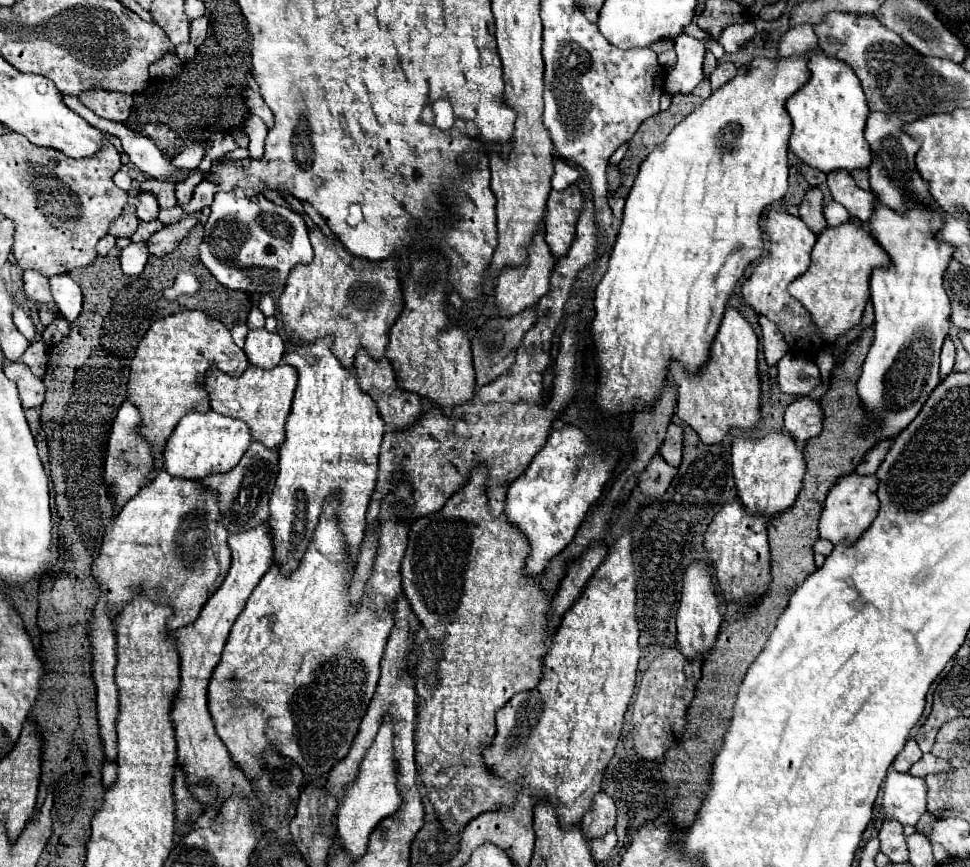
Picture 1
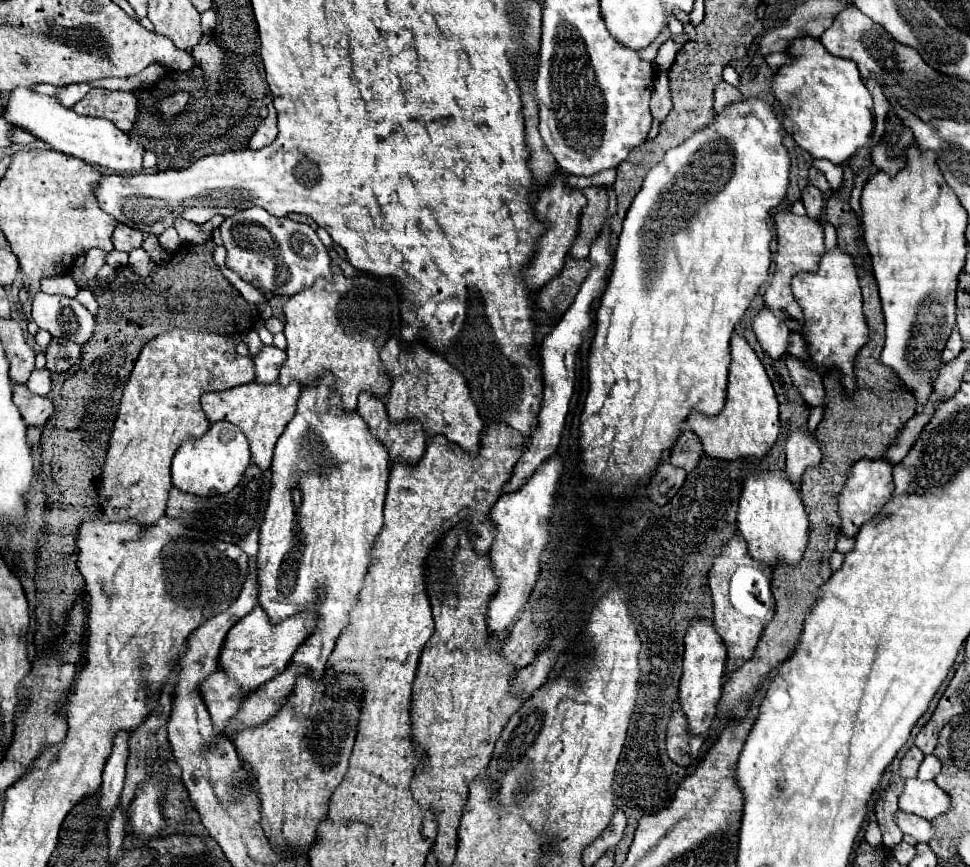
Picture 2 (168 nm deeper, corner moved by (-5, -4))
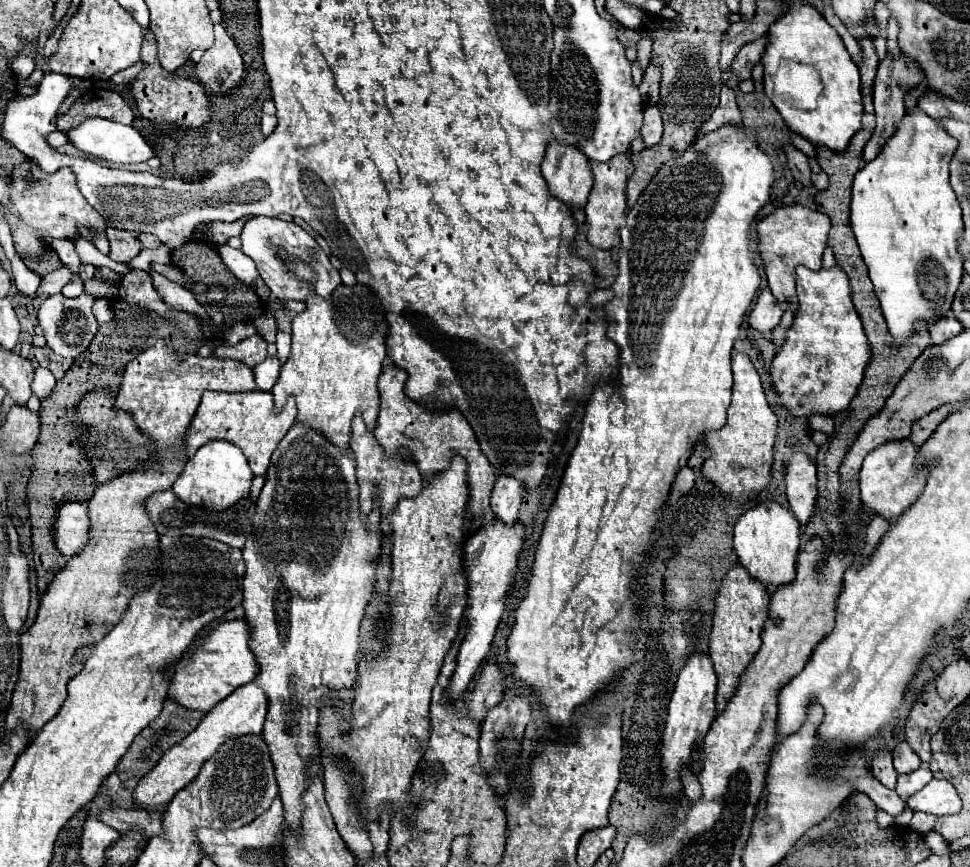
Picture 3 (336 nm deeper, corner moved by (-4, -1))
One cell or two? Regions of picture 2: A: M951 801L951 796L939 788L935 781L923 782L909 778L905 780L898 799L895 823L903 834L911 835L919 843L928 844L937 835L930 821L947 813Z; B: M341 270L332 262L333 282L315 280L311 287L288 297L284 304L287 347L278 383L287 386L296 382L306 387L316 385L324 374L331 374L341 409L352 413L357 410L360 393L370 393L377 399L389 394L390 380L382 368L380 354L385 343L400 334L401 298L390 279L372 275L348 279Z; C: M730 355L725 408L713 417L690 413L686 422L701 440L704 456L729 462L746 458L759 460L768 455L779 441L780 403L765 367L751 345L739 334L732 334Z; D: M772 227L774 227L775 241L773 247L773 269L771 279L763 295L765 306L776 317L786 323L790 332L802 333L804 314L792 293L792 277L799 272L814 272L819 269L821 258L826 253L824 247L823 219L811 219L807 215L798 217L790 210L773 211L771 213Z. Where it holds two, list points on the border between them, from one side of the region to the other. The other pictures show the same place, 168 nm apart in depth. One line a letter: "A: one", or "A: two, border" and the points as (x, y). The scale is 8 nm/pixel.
A: two, border (899, 809), (917, 814), (929, 822)
B: one
C: one
D: one

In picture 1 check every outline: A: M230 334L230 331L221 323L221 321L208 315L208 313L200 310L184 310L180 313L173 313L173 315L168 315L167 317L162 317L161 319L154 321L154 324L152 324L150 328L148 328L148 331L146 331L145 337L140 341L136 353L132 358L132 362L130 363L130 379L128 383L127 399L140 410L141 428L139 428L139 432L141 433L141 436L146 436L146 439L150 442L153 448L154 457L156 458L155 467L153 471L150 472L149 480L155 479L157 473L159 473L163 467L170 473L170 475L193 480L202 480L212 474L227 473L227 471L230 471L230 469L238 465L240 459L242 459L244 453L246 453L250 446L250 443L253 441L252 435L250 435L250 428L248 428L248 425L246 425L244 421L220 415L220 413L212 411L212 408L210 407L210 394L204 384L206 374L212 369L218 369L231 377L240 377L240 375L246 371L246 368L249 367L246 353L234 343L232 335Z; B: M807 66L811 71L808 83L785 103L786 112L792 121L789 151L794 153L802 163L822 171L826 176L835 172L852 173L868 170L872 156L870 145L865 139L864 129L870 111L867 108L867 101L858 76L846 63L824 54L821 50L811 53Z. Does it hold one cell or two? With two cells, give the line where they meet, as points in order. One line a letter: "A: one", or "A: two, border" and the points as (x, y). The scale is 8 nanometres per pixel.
A: two, border (210, 408), (203, 412), (190, 410), (175, 425), (162, 447), (164, 466)
B: one

